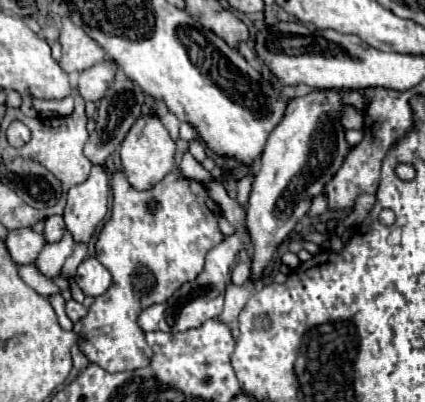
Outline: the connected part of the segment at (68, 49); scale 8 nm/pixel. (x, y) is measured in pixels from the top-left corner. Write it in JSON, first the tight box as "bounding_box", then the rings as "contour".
{"bounding_box":[60,18,106,74],"contour":[[[62,18],[60,44],[62,44],[60,66],[68,74],[82,72],[106,56],[104,48],[88,34],[84,34],[84,30],[80,30],[80,26],[76,26],[70,18]]]}

